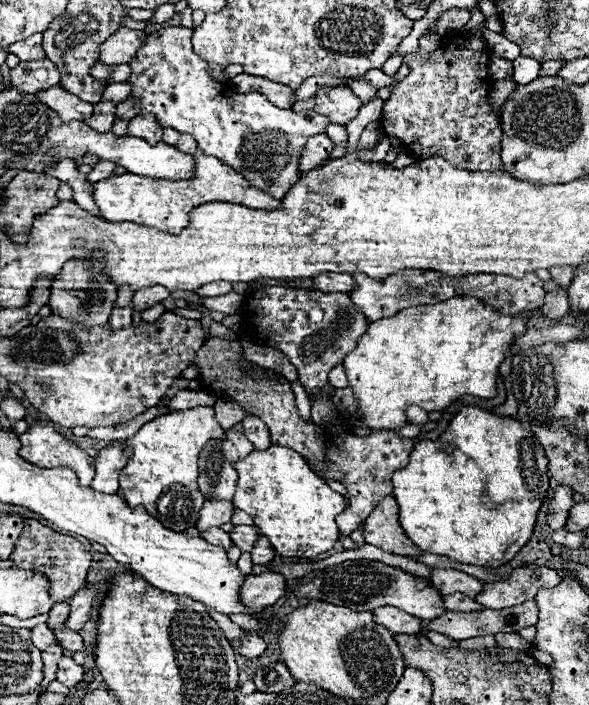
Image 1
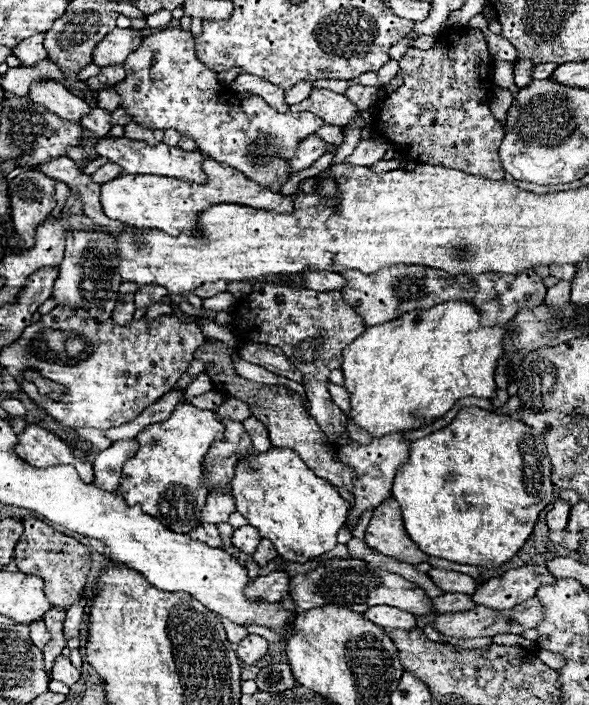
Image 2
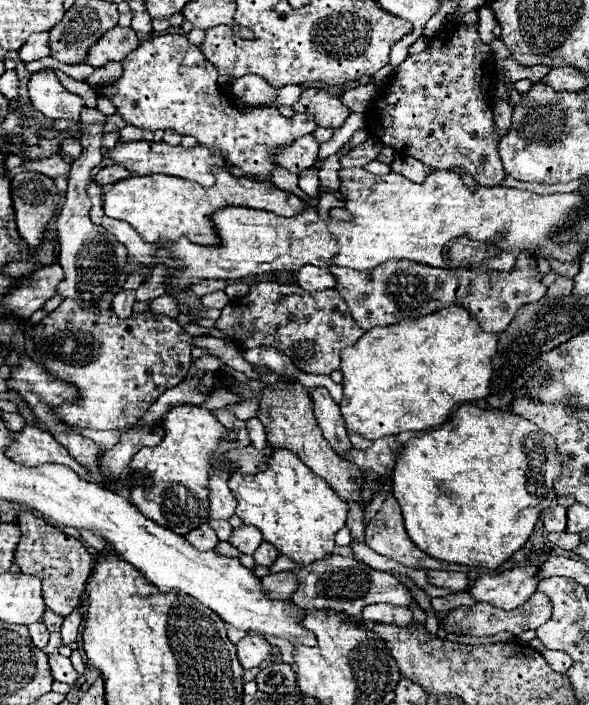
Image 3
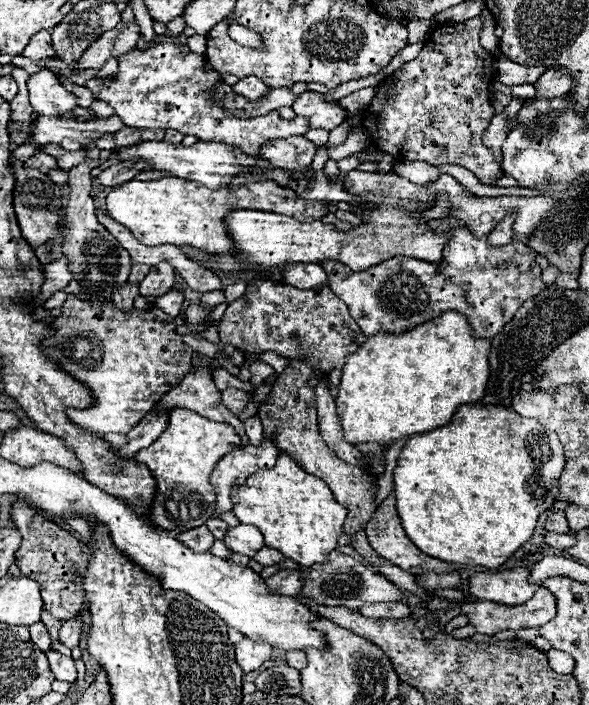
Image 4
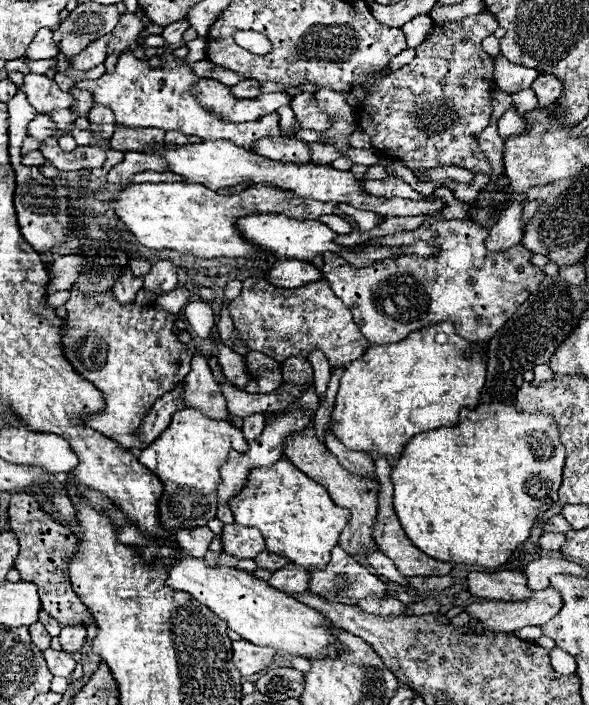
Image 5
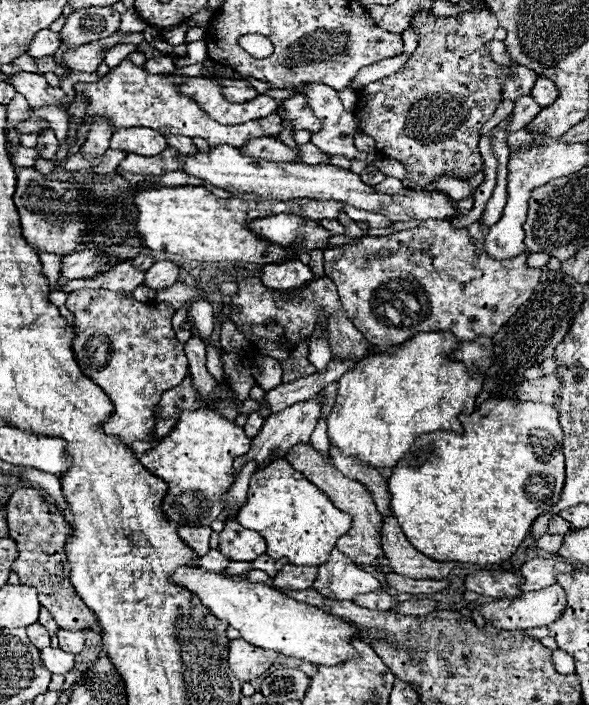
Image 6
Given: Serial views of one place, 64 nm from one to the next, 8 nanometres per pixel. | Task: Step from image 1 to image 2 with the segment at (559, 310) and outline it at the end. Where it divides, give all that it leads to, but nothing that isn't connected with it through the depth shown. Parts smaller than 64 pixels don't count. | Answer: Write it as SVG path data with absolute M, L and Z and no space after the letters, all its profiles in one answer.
M558 282L556 286L548 288L548 294L546 294L548 306L562 308L568 300L570 300L570 282Z

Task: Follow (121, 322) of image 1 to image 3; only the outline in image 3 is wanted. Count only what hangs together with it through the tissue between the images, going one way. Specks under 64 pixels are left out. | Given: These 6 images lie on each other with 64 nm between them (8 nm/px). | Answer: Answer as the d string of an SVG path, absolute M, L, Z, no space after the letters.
M122 290L118 292L118 296L114 298L114 314L120 318L120 320L126 320L132 316L132 304L136 302L136 296L134 296L134 290Z

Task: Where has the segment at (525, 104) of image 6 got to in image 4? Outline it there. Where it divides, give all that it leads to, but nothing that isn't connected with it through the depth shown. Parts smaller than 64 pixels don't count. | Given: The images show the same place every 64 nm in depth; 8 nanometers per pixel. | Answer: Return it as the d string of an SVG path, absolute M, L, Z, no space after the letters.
M520 84L520 86L512 86L512 96L518 96L522 100L534 98L536 96L536 88L532 84Z

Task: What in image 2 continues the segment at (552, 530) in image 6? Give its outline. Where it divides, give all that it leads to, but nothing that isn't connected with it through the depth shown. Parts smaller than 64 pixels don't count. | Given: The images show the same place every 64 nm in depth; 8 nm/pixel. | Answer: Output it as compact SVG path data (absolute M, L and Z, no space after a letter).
M556 500L554 502L554 506L552 506L552 510L548 512L548 516L546 516L546 524L548 524L548 528L550 530L564 530L566 528L566 524L568 524L568 514L570 514L570 504L568 502L564 502L564 500Z

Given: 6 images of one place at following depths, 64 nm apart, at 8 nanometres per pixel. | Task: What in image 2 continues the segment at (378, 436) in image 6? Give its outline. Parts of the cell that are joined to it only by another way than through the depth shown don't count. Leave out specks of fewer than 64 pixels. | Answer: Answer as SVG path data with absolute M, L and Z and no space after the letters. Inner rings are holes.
M444 302L428 310L410 310L396 320L368 326L342 354L342 372L350 392L350 420L368 430L370 436L384 436L418 428L422 422L444 416L460 398L494 398L494 370L502 358L502 342L508 336L506 326L482 326L478 308L470 302ZM412 412L418 412L418 418Z

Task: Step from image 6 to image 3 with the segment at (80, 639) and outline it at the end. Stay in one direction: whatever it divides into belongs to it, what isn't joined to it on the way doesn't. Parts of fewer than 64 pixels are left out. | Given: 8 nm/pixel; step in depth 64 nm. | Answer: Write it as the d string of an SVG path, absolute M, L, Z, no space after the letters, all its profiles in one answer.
M74 610L72 614L68 614L64 618L64 624L62 624L62 640L64 640L64 644L70 644L70 642L78 640L80 622L82 622L82 614L78 610Z

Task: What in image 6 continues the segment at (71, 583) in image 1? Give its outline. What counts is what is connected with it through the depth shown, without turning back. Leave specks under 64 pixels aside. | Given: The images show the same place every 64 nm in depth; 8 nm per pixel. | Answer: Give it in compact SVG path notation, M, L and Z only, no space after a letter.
M18 488L6 506L10 538L18 544L18 558L12 564L12 570L20 576L22 584L30 584L38 590L40 604L54 616L56 624L64 630L88 630L98 626L96 616L82 602L70 584L70 566L64 554L68 536L72 534L70 524L58 514L50 512L54 506L46 504L36 488Z

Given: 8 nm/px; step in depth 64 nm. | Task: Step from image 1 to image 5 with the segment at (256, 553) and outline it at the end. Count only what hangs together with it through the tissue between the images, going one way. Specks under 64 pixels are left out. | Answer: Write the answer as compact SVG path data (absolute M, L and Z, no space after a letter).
M262 550L256 558L256 564L260 566L260 568L266 568L266 570L280 570L280 568L284 568L286 564L290 564L284 556L278 556L278 554L272 554L272 552L268 552L268 550Z

